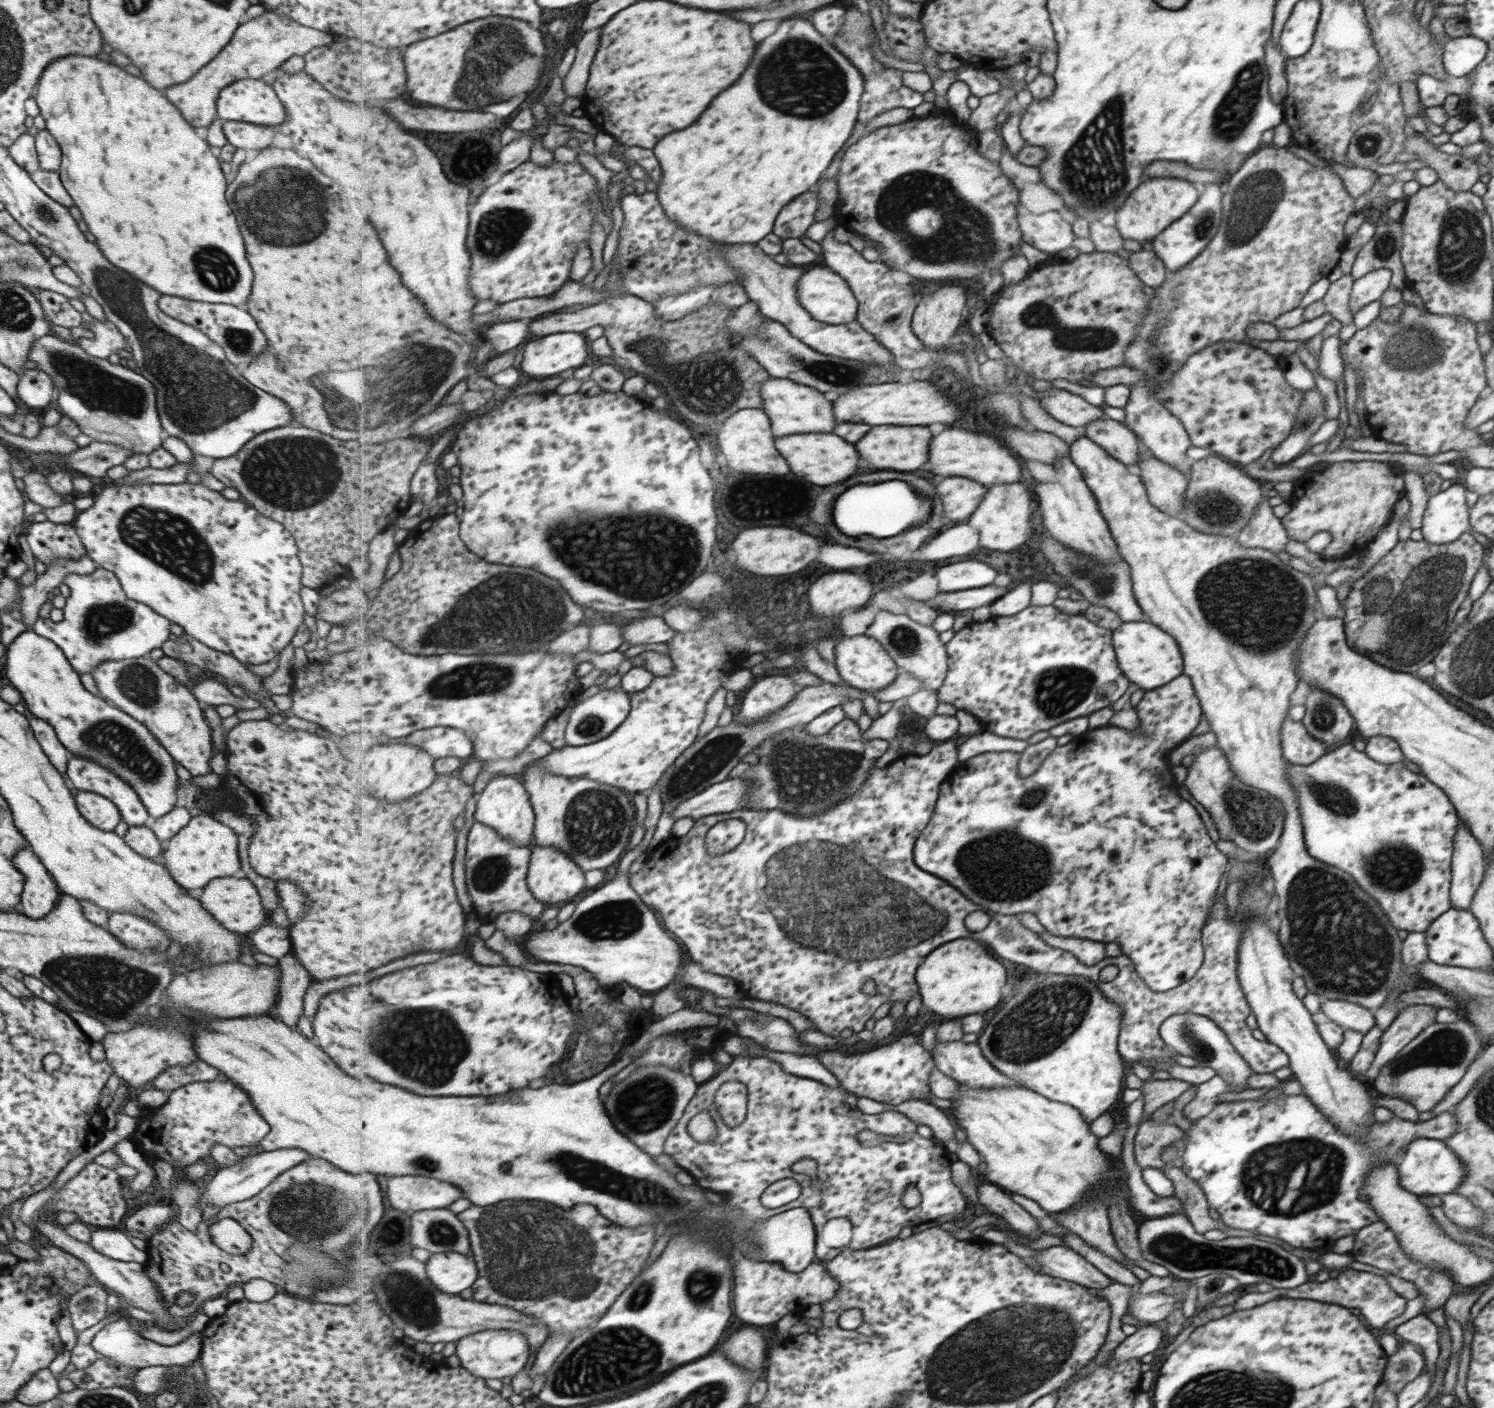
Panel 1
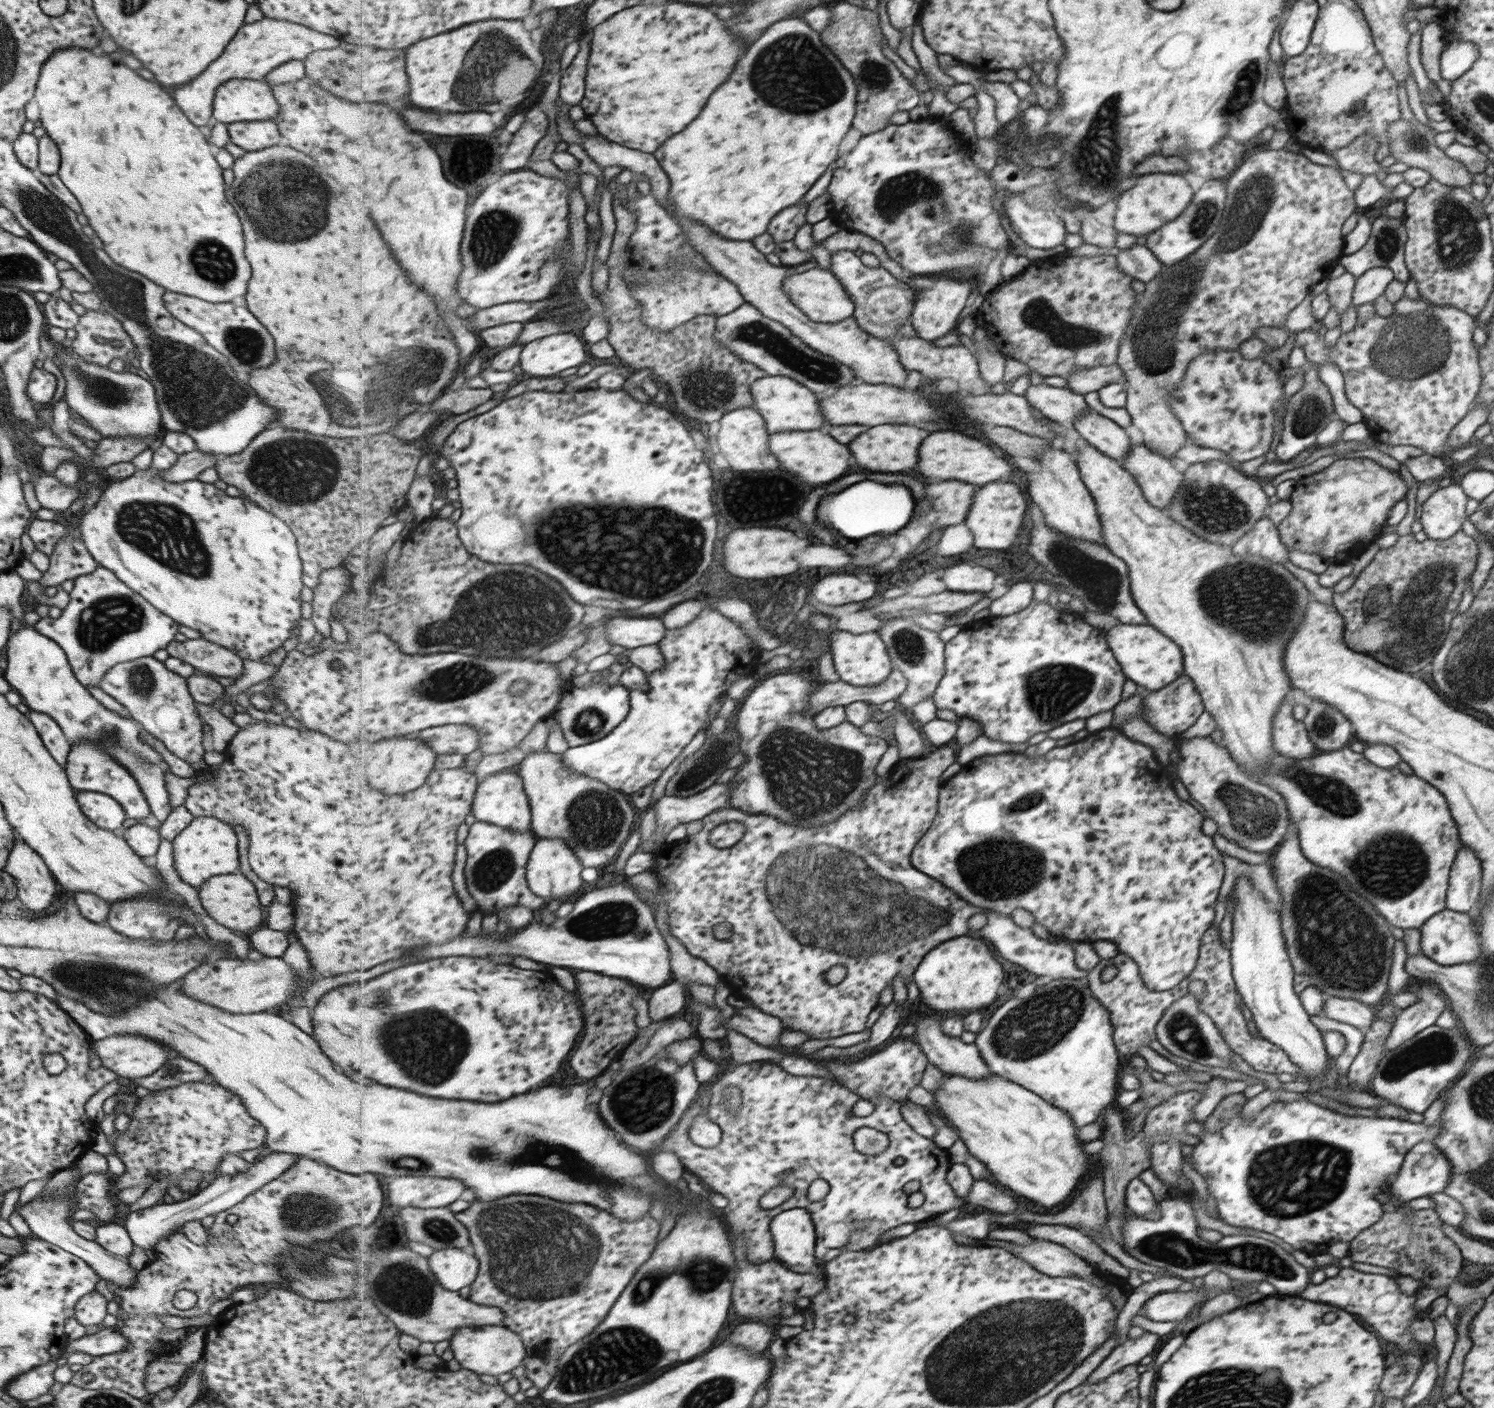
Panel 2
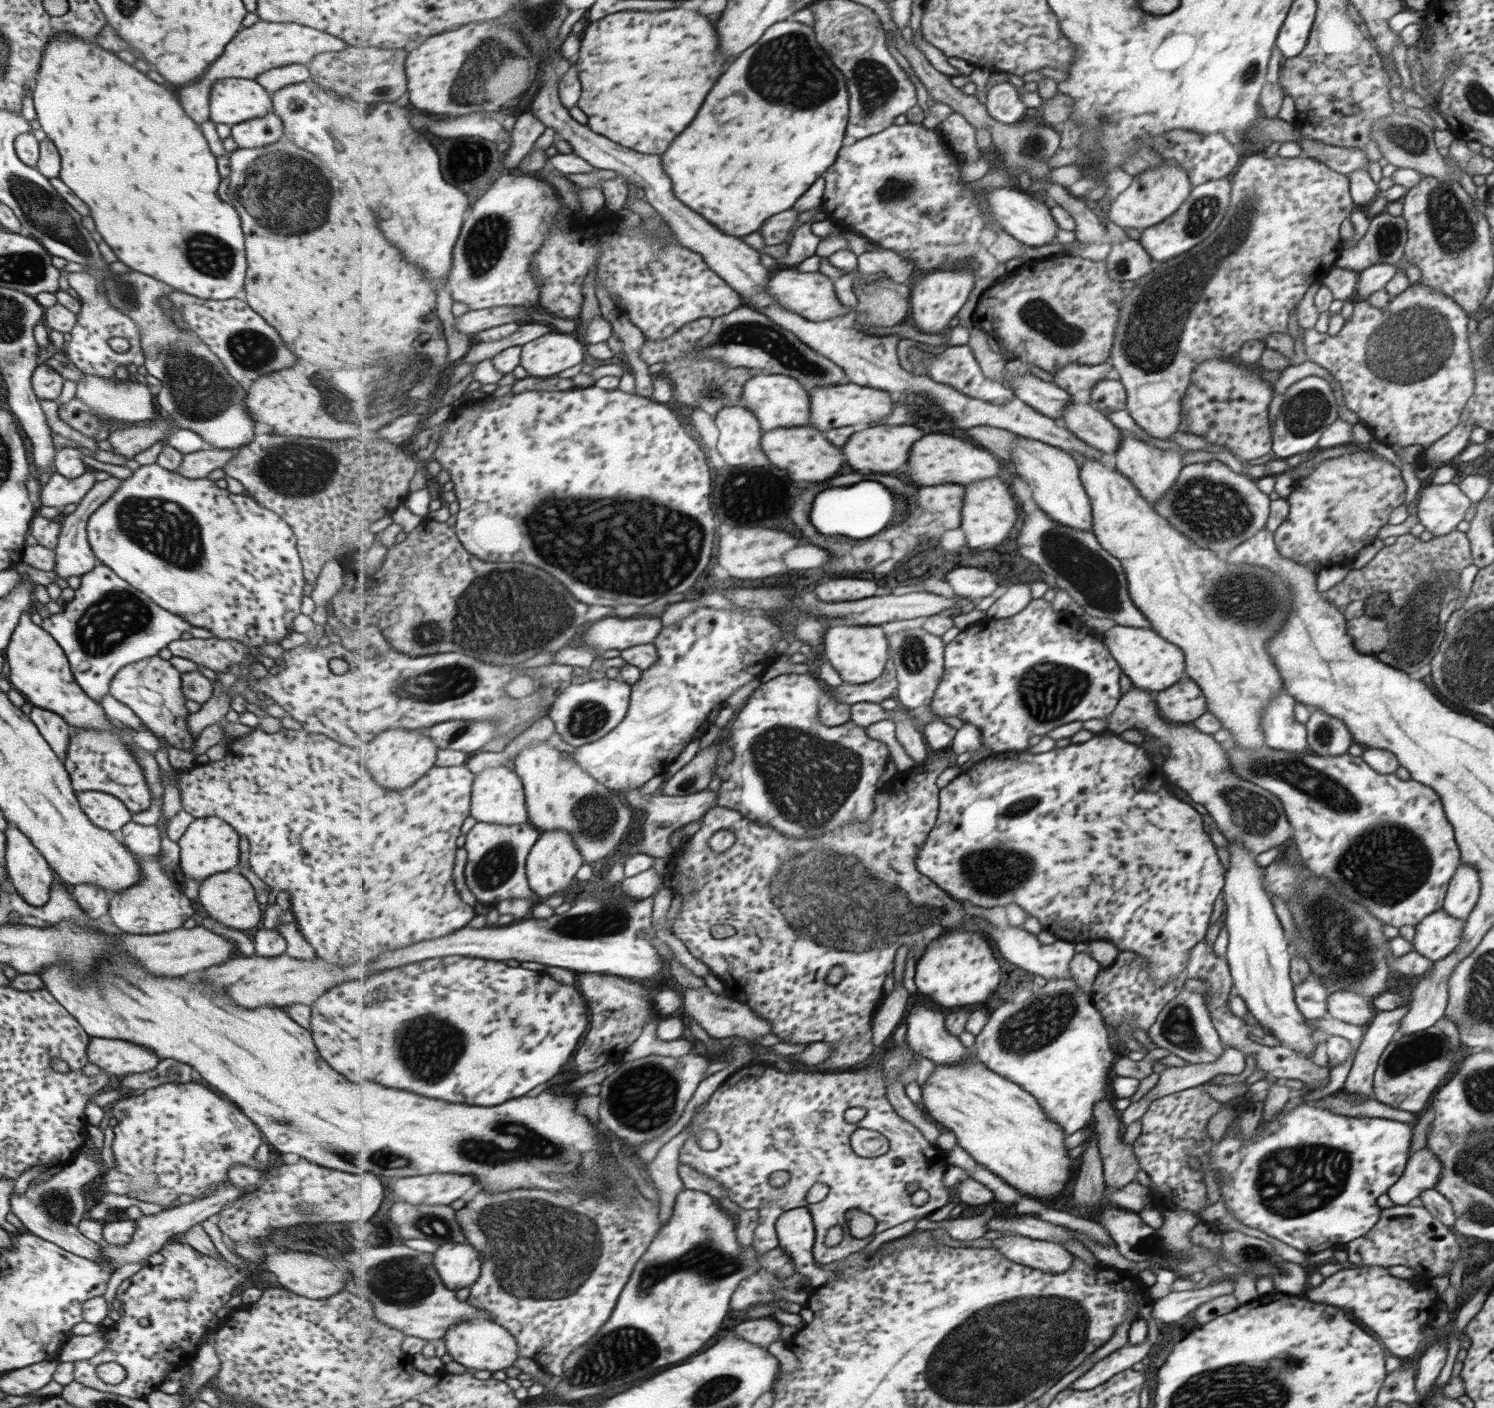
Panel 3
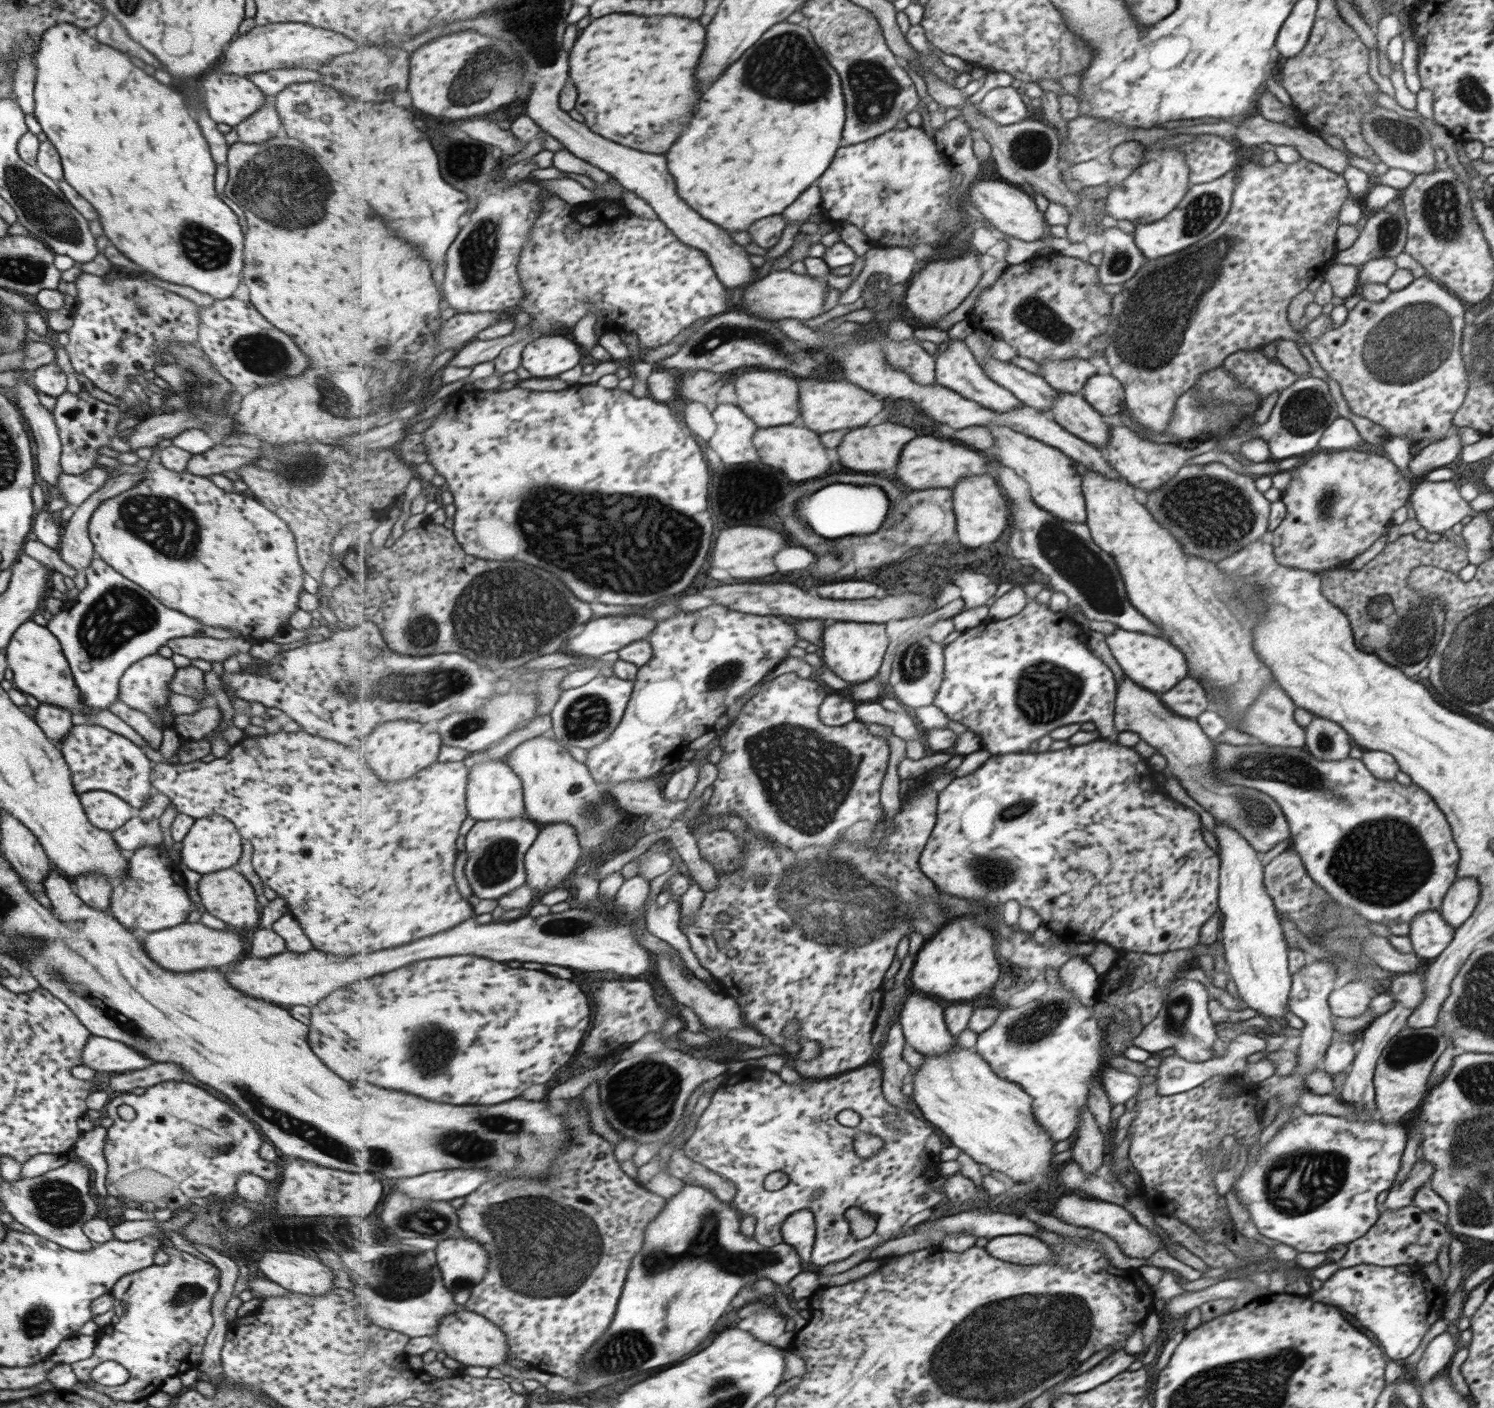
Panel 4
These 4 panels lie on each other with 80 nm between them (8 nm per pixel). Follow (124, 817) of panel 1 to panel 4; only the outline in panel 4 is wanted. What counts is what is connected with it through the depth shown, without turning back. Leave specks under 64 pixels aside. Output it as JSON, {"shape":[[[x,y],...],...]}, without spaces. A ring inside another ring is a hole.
{"shape":[[[79,724],[73,725],[67,731],[67,734],[60,740],[58,749],[70,770],[72,787],[77,794],[80,795],[90,790],[102,790],[116,794],[133,808],[138,810],[141,808],[143,800],[147,798],[147,794],[151,790],[152,764],[144,756],[143,750],[136,744],[133,744],[128,738],[120,734],[115,734],[113,731],[107,730],[102,726]]]}

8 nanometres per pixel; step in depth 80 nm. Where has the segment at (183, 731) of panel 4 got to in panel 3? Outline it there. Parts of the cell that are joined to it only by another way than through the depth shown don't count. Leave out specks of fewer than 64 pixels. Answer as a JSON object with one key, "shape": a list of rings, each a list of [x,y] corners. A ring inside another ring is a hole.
{"shape":[[[223,689],[219,696],[209,697],[197,712],[189,713],[186,716],[186,727],[190,734],[197,738],[204,728],[217,725],[224,720],[225,713],[229,708],[229,695]]]}

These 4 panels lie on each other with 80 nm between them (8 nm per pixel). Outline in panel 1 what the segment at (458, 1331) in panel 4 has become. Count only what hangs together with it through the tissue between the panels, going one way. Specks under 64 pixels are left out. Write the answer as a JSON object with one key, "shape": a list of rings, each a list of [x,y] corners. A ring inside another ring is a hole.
{"shape":[[[515,1329],[487,1330],[470,1334],[455,1342],[455,1354],[460,1358],[461,1364],[474,1375],[481,1378],[505,1378],[517,1376],[531,1358],[532,1347],[527,1336]]]}

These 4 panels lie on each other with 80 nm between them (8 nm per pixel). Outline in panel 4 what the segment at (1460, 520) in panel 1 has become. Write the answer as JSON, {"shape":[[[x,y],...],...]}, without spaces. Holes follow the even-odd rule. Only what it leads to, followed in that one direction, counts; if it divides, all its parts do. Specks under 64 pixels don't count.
{"shape":[[[1422,481],[1413,488],[1409,505],[1415,520],[1426,532],[1442,534],[1457,524],[1463,516],[1472,513],[1469,503],[1461,499],[1455,484],[1451,481]]]}

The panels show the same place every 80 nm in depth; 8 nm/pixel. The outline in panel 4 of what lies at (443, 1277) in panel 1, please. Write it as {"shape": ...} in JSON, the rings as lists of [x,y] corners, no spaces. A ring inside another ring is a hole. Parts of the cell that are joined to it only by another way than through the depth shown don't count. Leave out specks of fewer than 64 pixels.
{"shape":[[[469,1237],[443,1240],[435,1249],[445,1286],[453,1291],[471,1291],[486,1278],[490,1261],[481,1242]]]}

